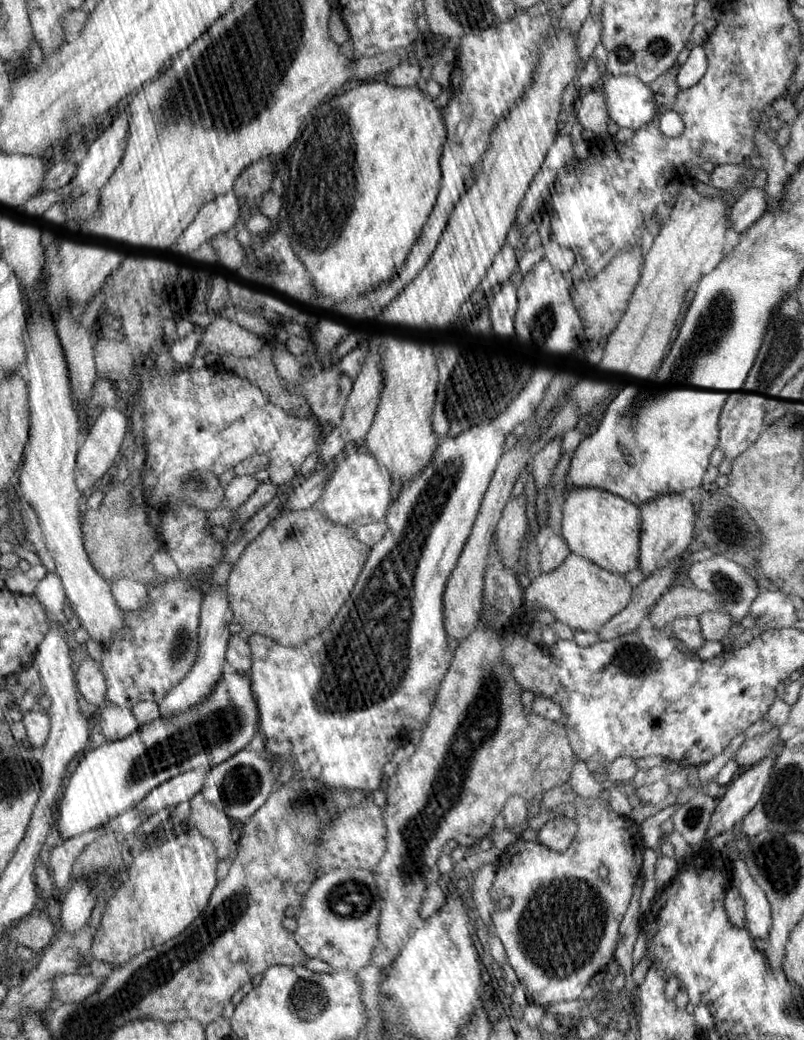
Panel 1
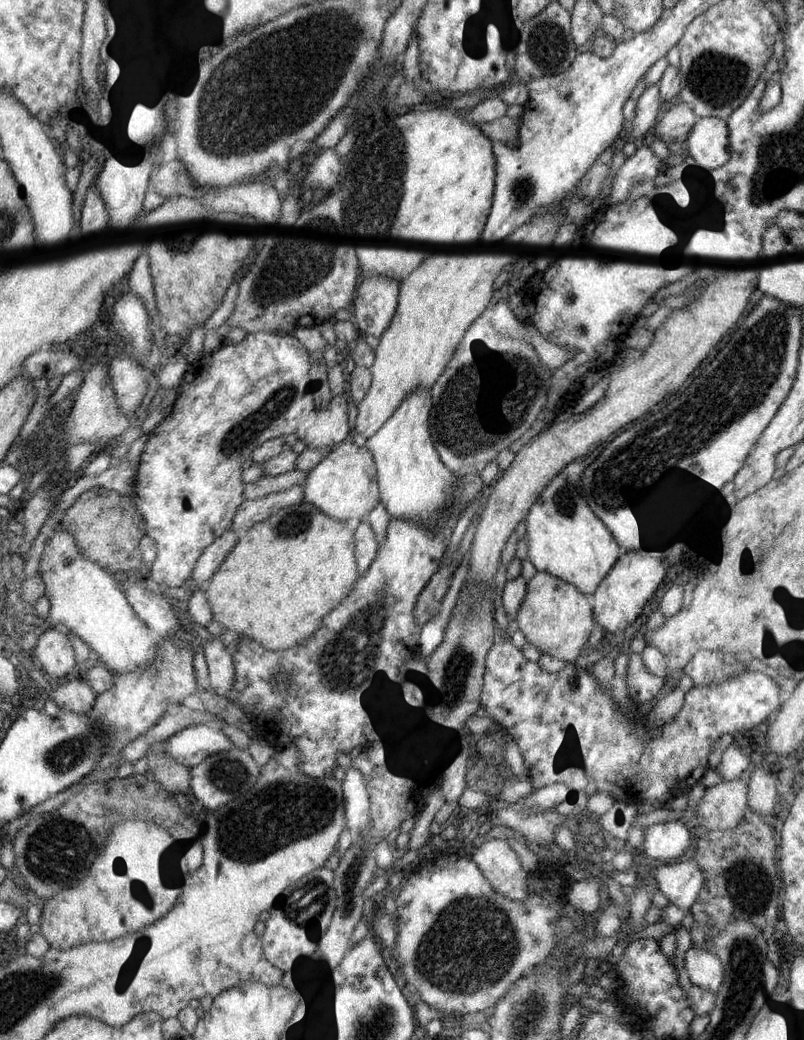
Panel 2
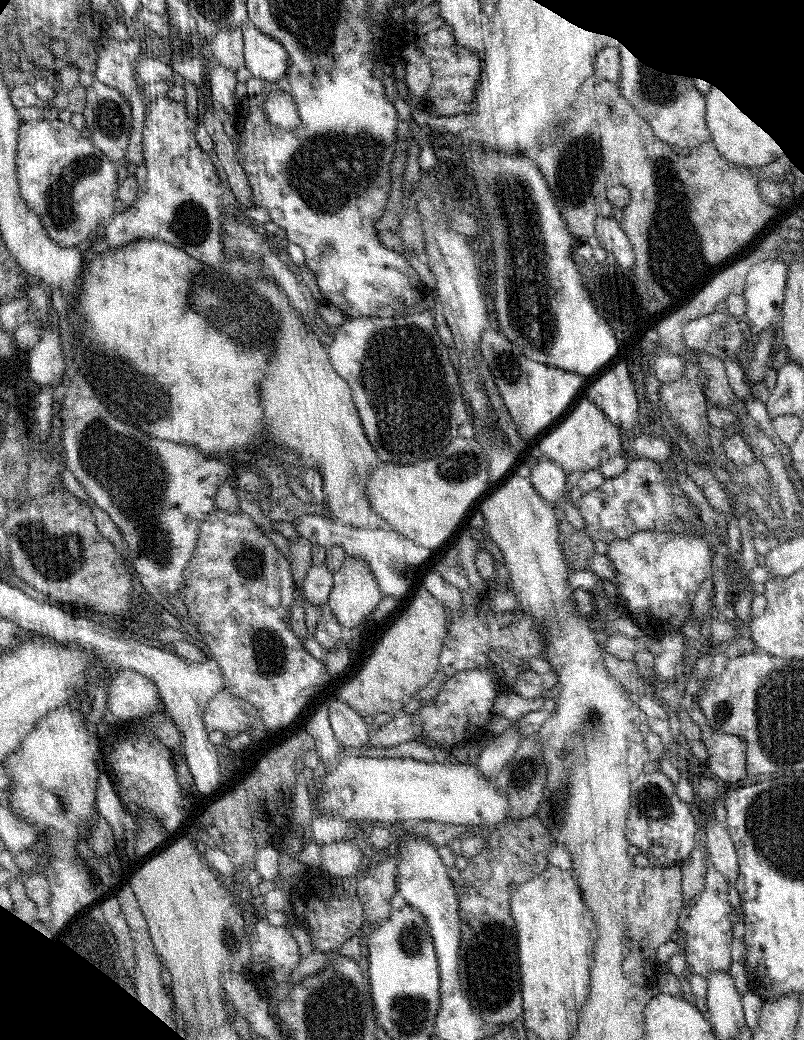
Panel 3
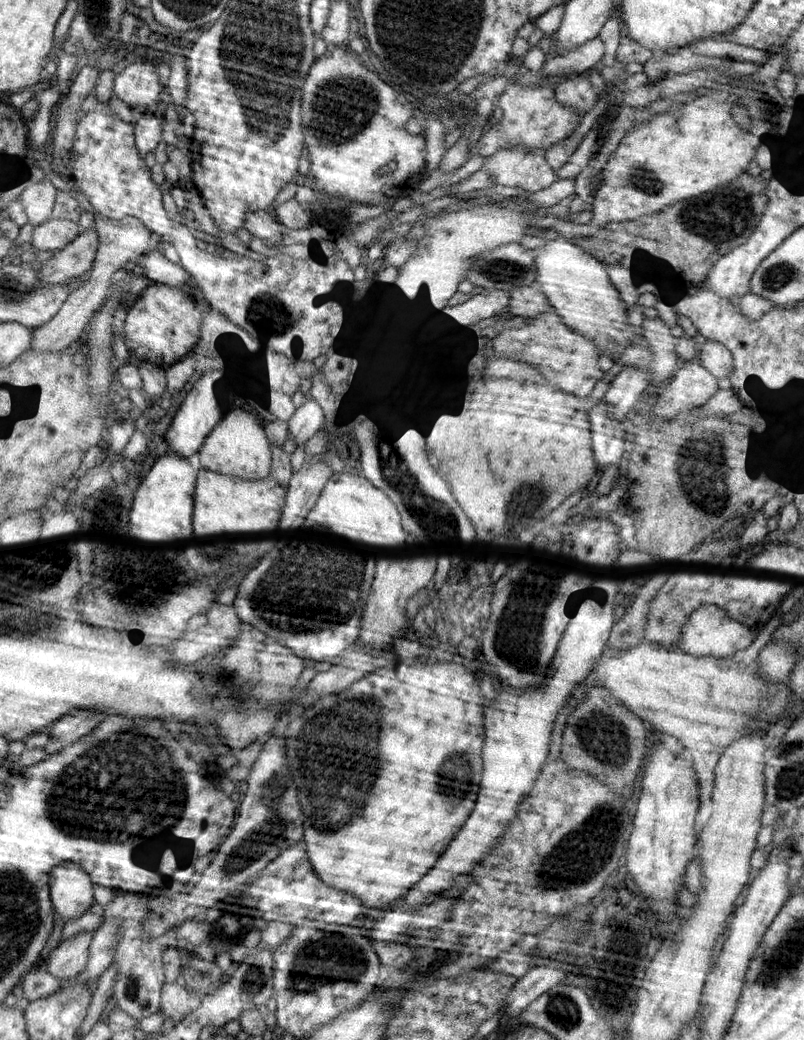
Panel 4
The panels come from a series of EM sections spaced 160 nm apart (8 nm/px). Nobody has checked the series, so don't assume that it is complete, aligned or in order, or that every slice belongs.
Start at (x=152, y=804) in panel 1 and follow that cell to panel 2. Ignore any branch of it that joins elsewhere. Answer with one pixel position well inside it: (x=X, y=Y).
(x=186, y=747)

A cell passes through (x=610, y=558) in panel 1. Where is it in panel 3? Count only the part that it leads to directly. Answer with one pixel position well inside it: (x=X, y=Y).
(x=548, y=407)

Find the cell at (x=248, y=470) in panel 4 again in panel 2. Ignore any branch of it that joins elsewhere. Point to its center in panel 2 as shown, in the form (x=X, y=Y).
(x=556, y=619)

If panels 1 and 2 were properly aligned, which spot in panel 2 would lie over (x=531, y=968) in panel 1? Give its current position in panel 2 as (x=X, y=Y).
(x=439, y=976)

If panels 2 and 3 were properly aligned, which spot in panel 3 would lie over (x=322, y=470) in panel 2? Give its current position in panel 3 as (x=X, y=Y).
(x=342, y=580)

